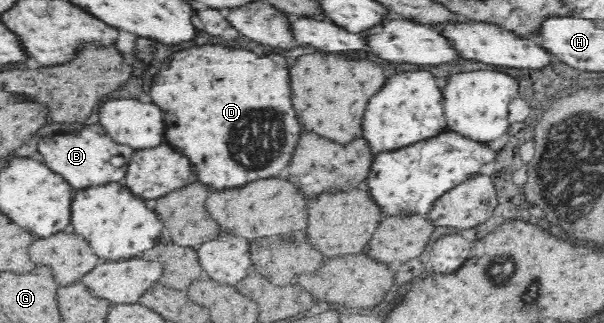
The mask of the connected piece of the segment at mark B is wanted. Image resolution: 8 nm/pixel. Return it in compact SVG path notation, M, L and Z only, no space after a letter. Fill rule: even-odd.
M100 124L88 126L88 128L80 130L80 134L64 134L64 136L52 136L52 138L40 140L38 142L38 152L42 154L44 164L52 172L64 176L64 180L72 188L88 188L88 186L100 186L100 184L106 184L106 182L118 182L126 174L128 158L132 156L132 150L116 144L100 128ZM114 156L122 156L126 160L124 166L112 166L110 160Z

